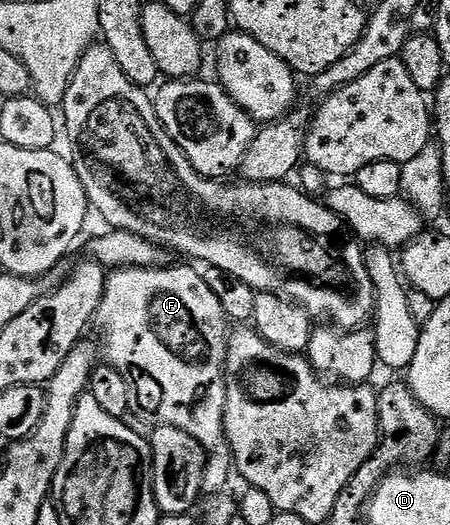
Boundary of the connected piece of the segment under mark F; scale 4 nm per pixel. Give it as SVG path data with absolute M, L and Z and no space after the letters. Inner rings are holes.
M175 264L173 267L155 267L153 269L115 269L106 278L106 286L104 287L104 299L98 308L96 325L102 328L102 353L105 364L111 365L116 371L120 371L120 375L124 375L124 379L130 385L132 401L142 412L142 417L146 421L151 421L151 426L171 425L180 431L184 431L188 435L192 435L200 442L203 451L206 453L206 470L202 476L202 487L207 494L221 494L226 484L230 481L230 473L232 477L232 458L230 456L230 444L226 438L226 428L224 427L224 407L226 406L226 342L228 340L228 318L224 307L220 307L220 299L216 299L216 295L212 295L212 287L208 287L208 283L204 283L201 272L196 268L185 269L184 266Z

